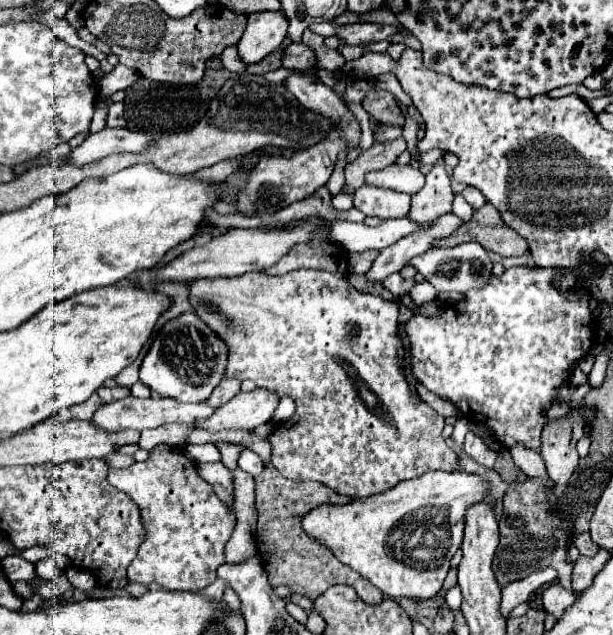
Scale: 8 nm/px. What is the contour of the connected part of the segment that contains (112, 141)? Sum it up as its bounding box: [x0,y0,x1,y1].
[70,129,154,165]

